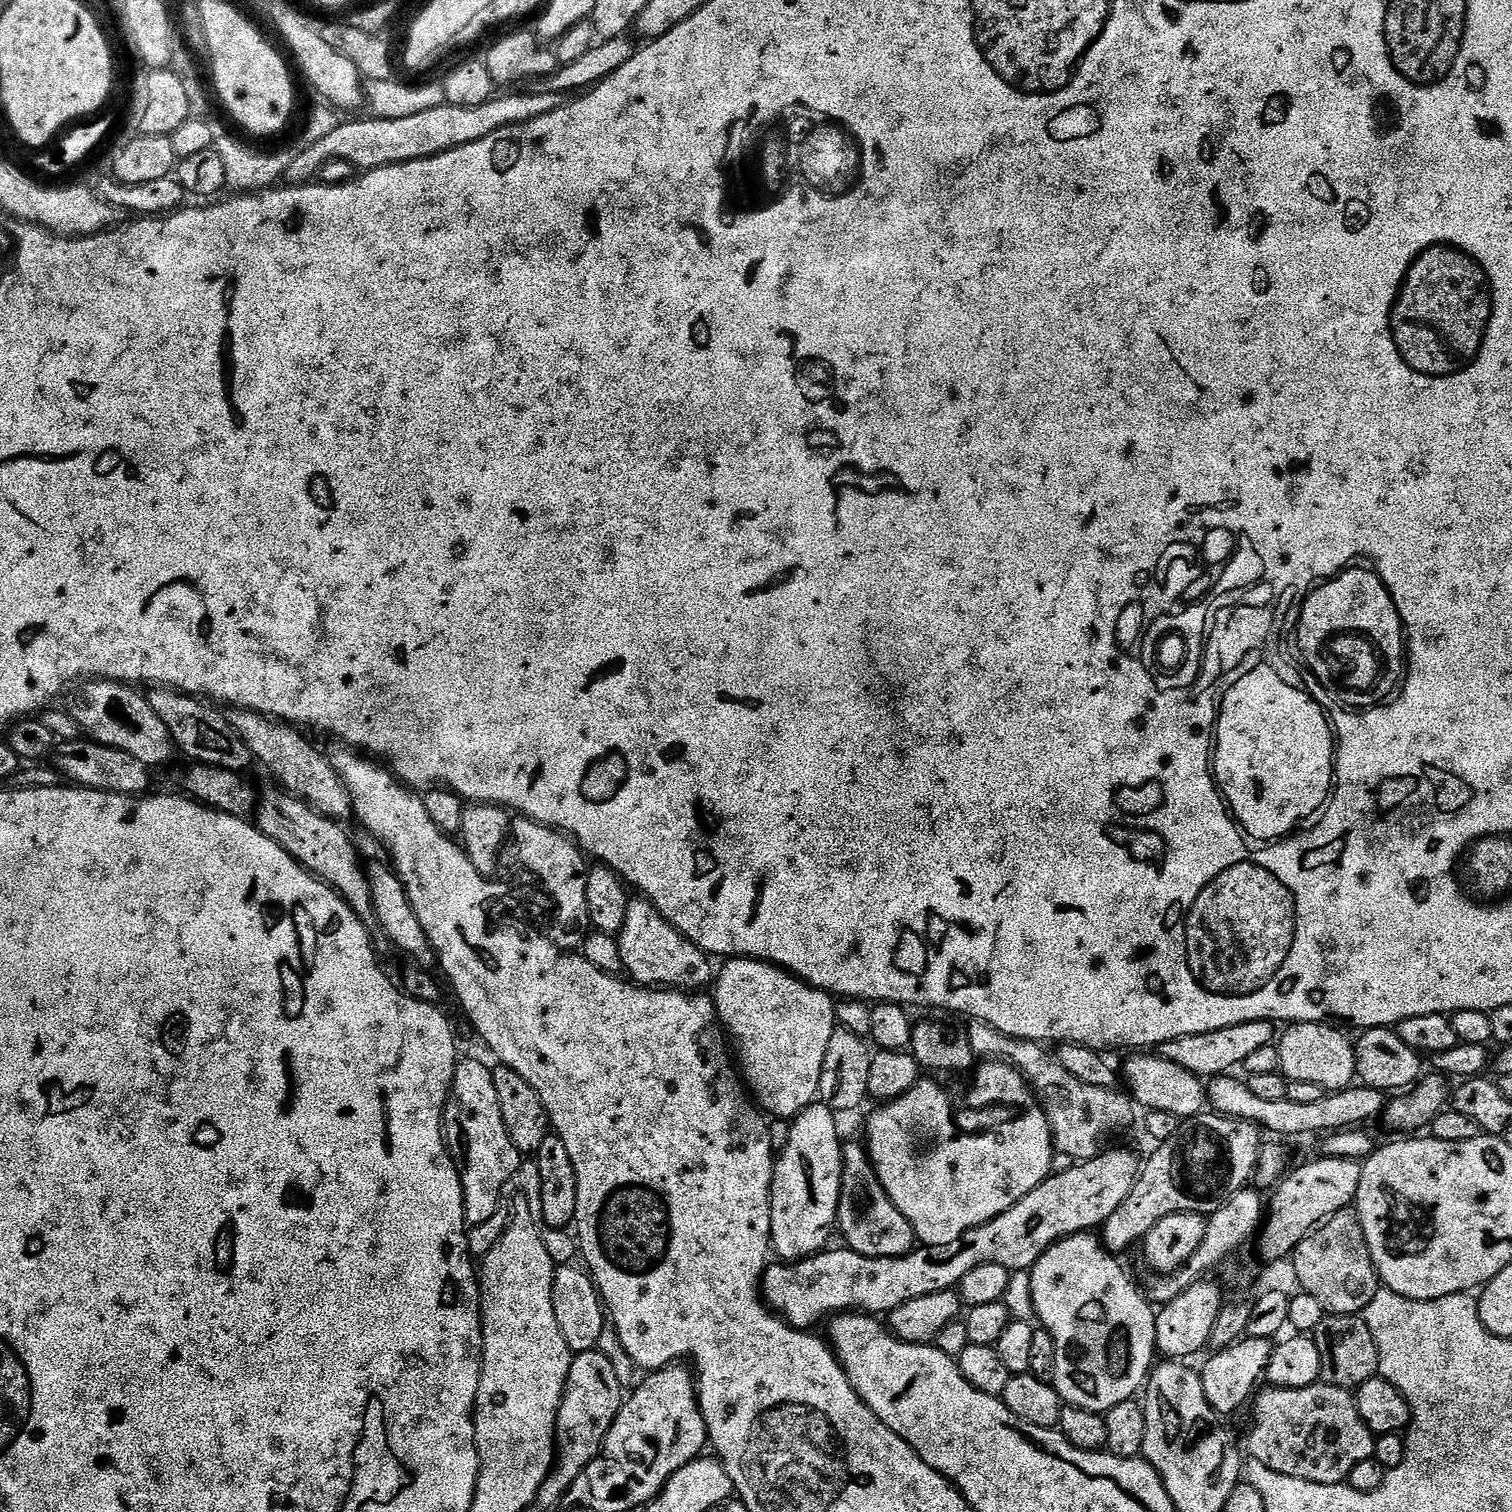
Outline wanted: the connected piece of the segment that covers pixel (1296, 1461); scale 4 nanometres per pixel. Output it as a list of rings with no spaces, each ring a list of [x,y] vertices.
[[[1323,1382],[1305,1388],[1265,1389],[1251,1405],[1252,1429],[1248,1432],[1251,1459],[1262,1462],[1262,1466],[1270,1466],[1270,1470],[1286,1474],[1286,1478],[1343,1484],[1358,1462],[1375,1457],[1377,1437],[1363,1421],[1356,1397],[1349,1389]]]

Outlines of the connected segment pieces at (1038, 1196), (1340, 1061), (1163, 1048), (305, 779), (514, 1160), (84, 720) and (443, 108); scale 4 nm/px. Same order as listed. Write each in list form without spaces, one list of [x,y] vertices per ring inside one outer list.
[[[1110,1148],[1101,1151],[1093,1160],[1073,1163],[1070,1170],[1053,1171],[1038,1187],[1030,1190],[1026,1198],[1010,1206],[1010,1210],[962,1234],[962,1238],[946,1246],[917,1246],[905,1256],[863,1256],[847,1246],[839,1246],[840,1248],[817,1252],[815,1256],[807,1256],[804,1260],[769,1263],[760,1282],[762,1299],[775,1315],[783,1318],[792,1328],[812,1330],[823,1316],[831,1318],[853,1310],[861,1314],[887,1314],[914,1298],[955,1289],[960,1280],[966,1278],[970,1270],[974,1270],[974,1266],[982,1266],[986,1262],[1006,1266],[1016,1274],[1023,1268],[1024,1271],[1031,1270],[1047,1248],[1054,1246],[1059,1240],[1099,1229],[1108,1221],[1110,1214],[1114,1214],[1114,1210],[1118,1210],[1122,1202],[1126,1202],[1130,1190],[1134,1190],[1134,1182],[1142,1167],[1141,1157],[1136,1157],[1124,1148]]]
[[[1321,1022],[1318,1024],[1292,1024],[1285,1028],[1288,1029],[1285,1032],[1283,1029],[1282,1035],[1278,1040],[1280,1072],[1285,1080],[1289,1082],[1314,1082],[1314,1086],[1322,1086],[1325,1093],[1342,1092],[1345,1088],[1353,1087],[1354,1081],[1357,1079],[1356,1050],[1353,1041],[1351,1039],[1348,1041],[1336,1029],[1339,1027],[1333,1026],[1328,1022]]]
[[[1255,1020],[1242,1022],[1238,1026],[1226,1026],[1222,1030],[1214,1030],[1206,1034],[1194,1034],[1186,1038],[1174,1038],[1170,1042],[1159,1045],[1158,1055],[1163,1060],[1182,1066],[1182,1070],[1190,1070],[1195,1076],[1211,1078],[1231,1073],[1232,1068],[1239,1069],[1255,1054],[1261,1046],[1273,1043],[1278,1036],[1277,1025],[1271,1020]]]
[[[247,710],[229,711],[227,717],[232,729],[252,751],[253,761],[257,765],[261,764],[277,780],[273,781],[283,791],[291,792],[299,800],[305,800],[310,807],[318,809],[324,816],[337,822],[343,821],[343,816],[353,815],[352,799],[342,778],[332,769],[331,759],[327,755],[324,757],[318,749],[312,748],[311,742],[304,737],[307,735],[299,727]]]
[[[461,1059],[456,1066],[452,1086],[448,1089],[448,1100],[444,1104],[444,1143],[456,1168],[460,1171],[462,1194],[464,1195],[464,1219],[469,1225],[488,1224],[500,1208],[504,1188],[511,1185],[514,1172],[522,1161],[522,1153],[510,1138],[506,1122],[502,1122],[502,1106],[498,1106],[498,1094],[494,1091],[492,1068],[480,1060]]]
[[[92,678],[79,687],[75,689],[76,697],[72,700],[70,713],[87,739],[114,746],[114,750],[126,750],[126,754],[138,758],[138,762],[145,764],[149,770],[171,762],[174,753],[172,735],[170,730],[166,730],[162,718],[150,710],[147,695],[139,696],[135,687],[122,684],[119,680]]]
[[[514,90],[509,94],[493,95],[492,99],[484,102],[484,104],[478,108],[468,108],[466,105],[458,106],[445,102],[434,106],[434,110],[424,110],[422,114],[412,114],[410,118],[382,118],[381,120],[375,118],[367,118],[368,120],[350,120],[354,118],[348,118],[341,122],[337,128],[330,130],[330,134],[326,134],[326,138],[320,138],[318,142],[308,144],[300,154],[298,152],[296,155],[293,155],[292,164],[288,167],[286,176],[287,179],[292,179],[289,180],[292,182],[308,182],[315,177],[312,175],[314,175],[323,164],[332,164],[335,160],[345,160],[346,163],[353,164],[354,167],[360,168],[359,170],[371,170],[374,168],[394,166],[395,164],[414,162],[415,160],[434,158],[443,152],[450,152],[460,146],[478,142],[480,138],[486,138],[506,126],[525,124],[534,118],[542,118],[542,114],[550,114],[554,110],[563,107],[565,103],[565,97],[559,96],[558,94],[542,94],[535,90],[529,90],[528,93],[524,93],[524,90]]]

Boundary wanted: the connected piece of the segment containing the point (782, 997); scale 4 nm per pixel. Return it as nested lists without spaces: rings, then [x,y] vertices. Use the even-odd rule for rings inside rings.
[[[728,958],[721,964],[724,965],[721,968],[719,965],[718,975],[714,980],[716,1013],[738,1053],[742,1079],[755,1103],[769,1117],[795,1118],[802,1110],[817,1103],[822,1062],[826,1062],[826,1046],[830,1046],[830,1038],[838,1027],[836,1000],[823,988],[813,988],[805,980],[799,980],[792,973],[776,967],[775,964],[767,964],[764,960]]]

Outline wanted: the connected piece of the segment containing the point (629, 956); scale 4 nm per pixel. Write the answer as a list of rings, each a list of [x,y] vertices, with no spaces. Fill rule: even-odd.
[[[636,899],[628,905],[626,926],[618,937],[624,972],[635,983],[646,988],[707,989],[704,987],[707,984],[709,987],[714,980],[714,964],[708,953],[702,951],[694,941],[687,940],[673,924],[666,922],[666,918],[662,918],[662,914],[649,900]]]

